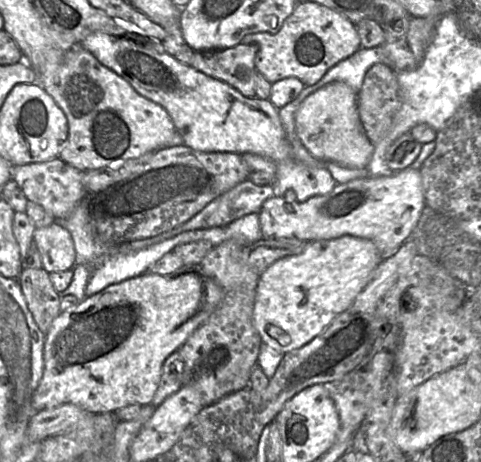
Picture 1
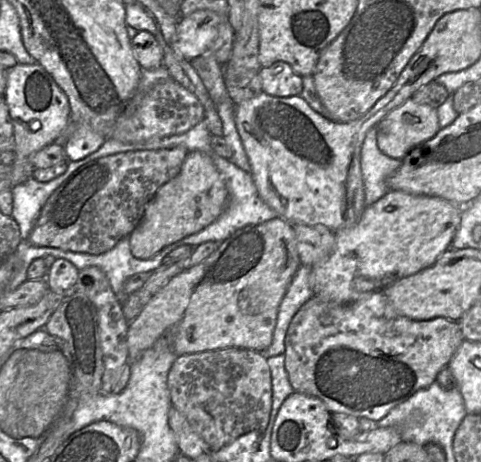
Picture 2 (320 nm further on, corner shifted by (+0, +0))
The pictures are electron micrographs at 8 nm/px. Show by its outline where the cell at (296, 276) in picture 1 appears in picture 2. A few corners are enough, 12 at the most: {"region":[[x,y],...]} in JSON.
{"region":[[388,191],[335,232],[313,296],[351,304],[432,266],[462,207]]}

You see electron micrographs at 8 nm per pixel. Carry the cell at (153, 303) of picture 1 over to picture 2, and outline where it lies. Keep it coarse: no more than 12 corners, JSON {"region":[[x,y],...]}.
{"region":[[293,224],[237,230],[130,321],[129,362],[263,352],[300,267]]}

